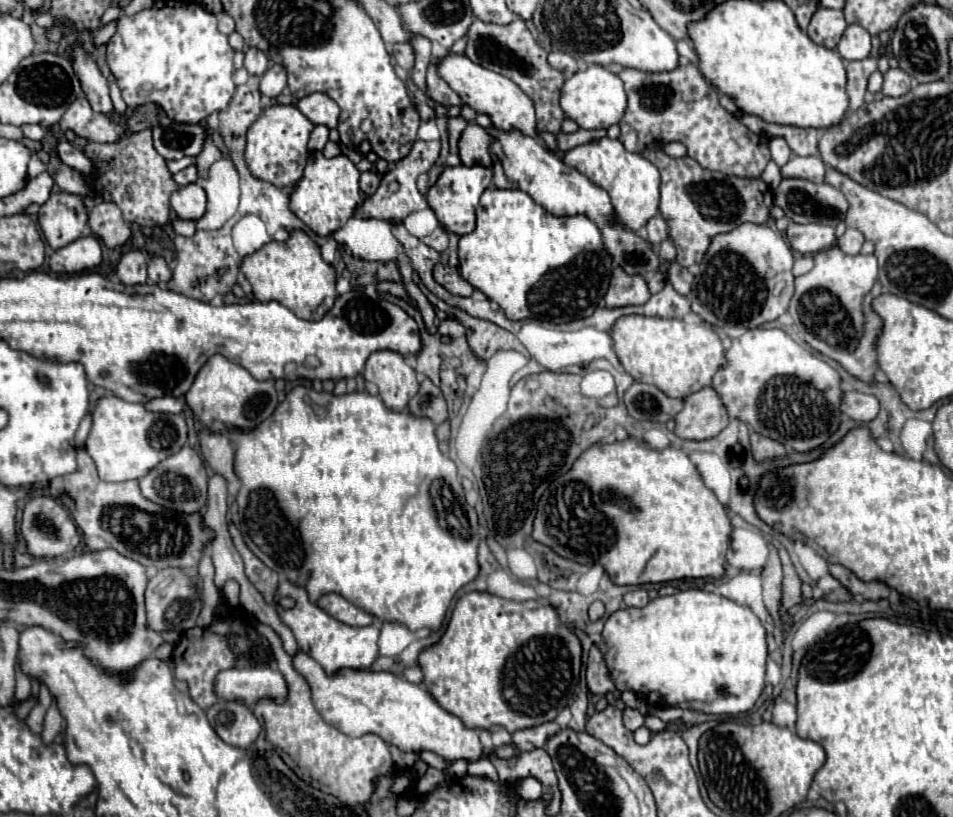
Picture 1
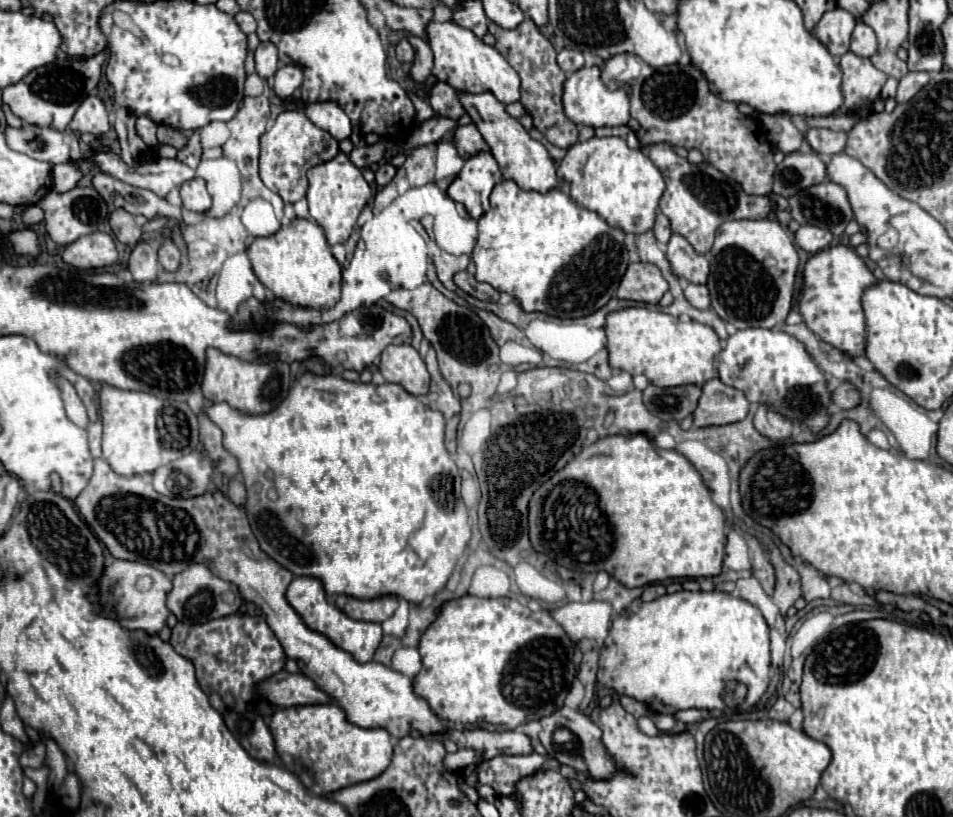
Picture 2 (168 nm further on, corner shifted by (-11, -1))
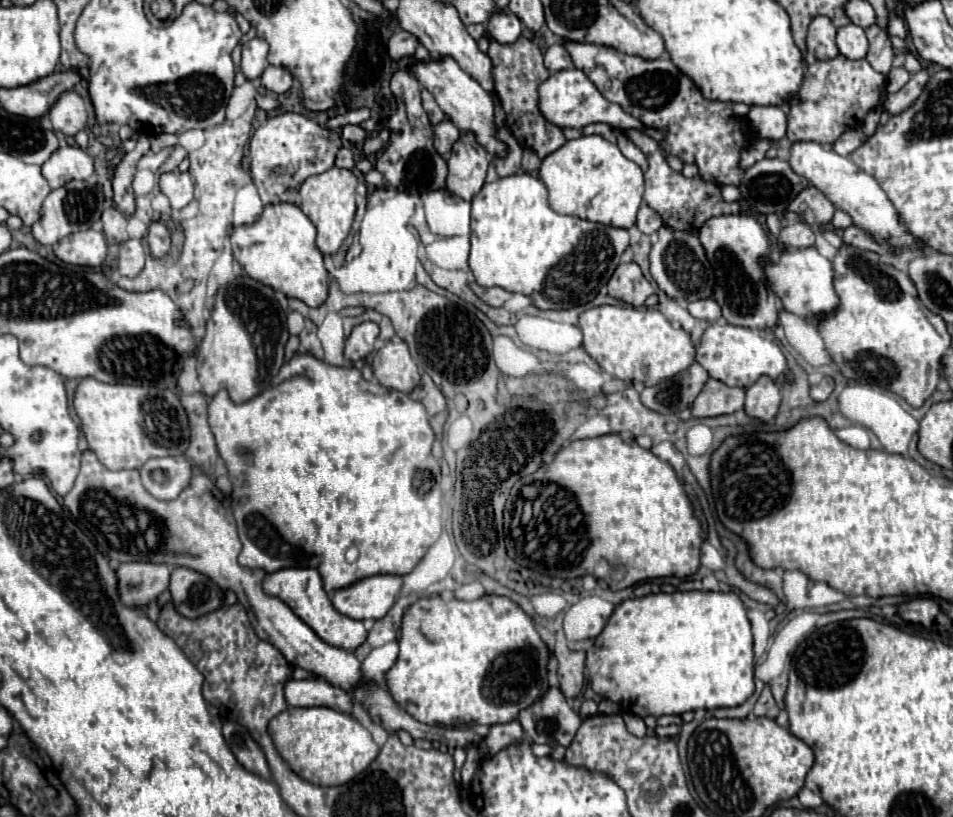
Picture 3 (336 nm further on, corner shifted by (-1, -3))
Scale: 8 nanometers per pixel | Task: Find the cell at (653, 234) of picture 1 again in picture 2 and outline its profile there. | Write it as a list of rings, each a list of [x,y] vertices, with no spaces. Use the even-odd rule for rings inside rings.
[[[658,212],[658,214],[656,214],[656,222],[654,222],[654,236],[656,236],[656,240],[658,240],[660,244],[666,244],[666,242],[670,240],[670,236],[672,236],[670,220],[668,220],[662,212]]]

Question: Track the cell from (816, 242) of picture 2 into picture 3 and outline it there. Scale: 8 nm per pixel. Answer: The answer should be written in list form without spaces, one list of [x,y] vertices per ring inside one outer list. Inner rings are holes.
[[[796,222],[796,224],[790,224],[786,228],[782,228],[778,240],[784,244],[784,246],[792,246],[792,248],[808,248],[808,246],[814,246],[814,232],[808,224],[802,224],[802,222]]]

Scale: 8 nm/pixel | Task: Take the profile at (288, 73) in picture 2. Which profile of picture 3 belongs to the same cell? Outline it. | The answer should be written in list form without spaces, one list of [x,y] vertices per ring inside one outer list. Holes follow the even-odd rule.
[[[268,66],[264,70],[264,74],[260,76],[260,82],[266,90],[274,92],[274,94],[284,94],[292,88],[292,76],[286,68],[278,68],[278,66]]]

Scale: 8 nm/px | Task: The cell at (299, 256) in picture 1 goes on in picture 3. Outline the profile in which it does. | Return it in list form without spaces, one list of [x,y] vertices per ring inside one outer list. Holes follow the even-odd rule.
[[[296,204],[266,206],[252,226],[234,228],[230,236],[234,258],[250,278],[288,298],[298,298],[310,308],[318,308],[328,296],[328,270],[324,268],[322,252],[316,248],[314,240],[316,228]]]

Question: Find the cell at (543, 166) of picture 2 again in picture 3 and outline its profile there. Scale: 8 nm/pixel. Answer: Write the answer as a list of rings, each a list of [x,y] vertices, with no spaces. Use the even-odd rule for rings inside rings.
[[[440,58],[440,60],[428,60],[426,64],[414,64],[412,70],[418,76],[418,82],[434,94],[438,106],[464,134],[466,132],[474,134],[476,142],[494,158],[504,158],[508,154],[508,144],[500,140],[496,132],[494,102],[490,94],[470,74],[466,74],[452,58]]]

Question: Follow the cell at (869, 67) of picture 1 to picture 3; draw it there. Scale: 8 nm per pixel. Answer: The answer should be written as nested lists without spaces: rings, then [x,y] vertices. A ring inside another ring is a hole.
[[[872,24],[872,26],[866,28],[866,36],[868,36],[868,42],[870,42],[868,56],[866,56],[868,64],[878,72],[888,74],[890,68],[892,68],[892,58],[894,58],[894,50],[892,50],[888,30],[880,28],[878,24]]]

